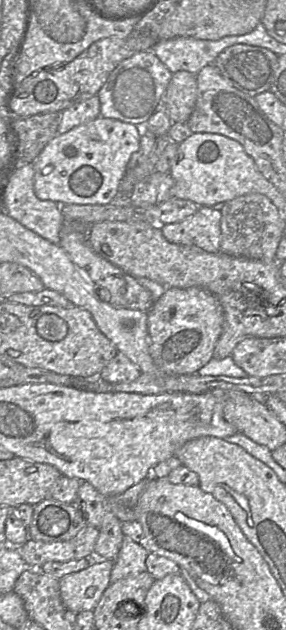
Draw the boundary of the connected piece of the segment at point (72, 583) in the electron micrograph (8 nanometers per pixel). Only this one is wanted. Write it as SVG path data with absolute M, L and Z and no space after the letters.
M93 559L87 568L61 578L60 596L64 606L74 614L93 611L110 584L113 565L112 559Z

